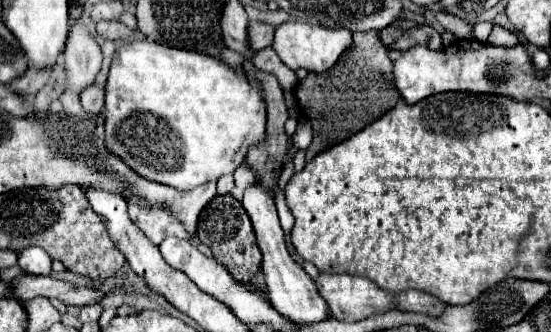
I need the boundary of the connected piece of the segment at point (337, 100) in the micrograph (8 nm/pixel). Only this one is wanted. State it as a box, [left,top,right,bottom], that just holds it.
[295,31,399,161]

